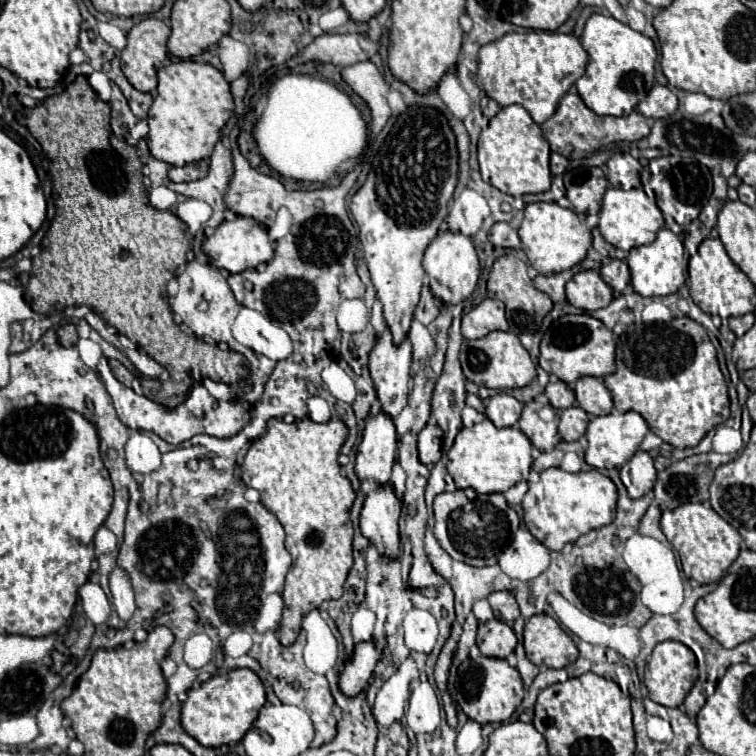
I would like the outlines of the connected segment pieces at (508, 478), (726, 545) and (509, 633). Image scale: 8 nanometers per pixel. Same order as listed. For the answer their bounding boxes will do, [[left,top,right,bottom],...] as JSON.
[[448,418,532,494],[662,504,742,584],[476,618,518,658]]

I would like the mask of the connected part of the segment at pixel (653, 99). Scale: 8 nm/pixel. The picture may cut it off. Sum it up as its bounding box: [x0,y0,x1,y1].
[638,84,678,118]

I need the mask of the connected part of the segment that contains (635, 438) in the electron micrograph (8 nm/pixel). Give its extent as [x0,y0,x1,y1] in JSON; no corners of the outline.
[586,412,648,468]

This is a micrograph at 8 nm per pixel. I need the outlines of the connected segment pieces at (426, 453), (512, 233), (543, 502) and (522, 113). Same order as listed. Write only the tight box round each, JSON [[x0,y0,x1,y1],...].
[[418,426,442,468],[488,222,520,250],[522,468,616,550],[477,104,550,198]]

